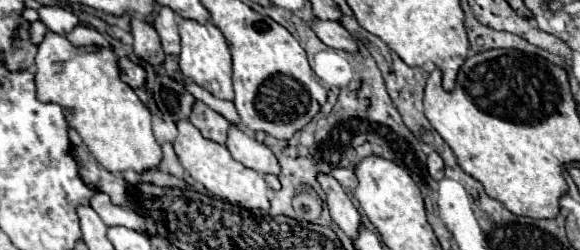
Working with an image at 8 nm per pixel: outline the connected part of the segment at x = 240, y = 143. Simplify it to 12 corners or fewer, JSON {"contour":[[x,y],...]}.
{"contour":[[231,124],[227,144],[235,160],[259,174],[279,174],[267,144]]}

